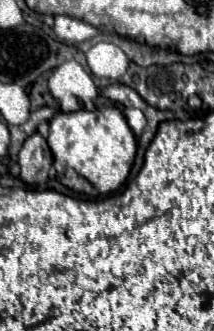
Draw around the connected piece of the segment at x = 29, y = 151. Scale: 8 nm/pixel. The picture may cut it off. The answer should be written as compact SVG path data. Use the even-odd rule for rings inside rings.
M35 132L19 150L19 166L21 166L21 180L27 184L43 184L49 176L49 168L53 166L53 156L47 140Z

